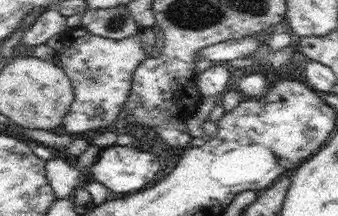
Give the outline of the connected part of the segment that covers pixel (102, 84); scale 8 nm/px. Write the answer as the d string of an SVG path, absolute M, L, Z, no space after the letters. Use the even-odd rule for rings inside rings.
M80 25L68 28L60 35L62 50L56 53L58 65L72 81L76 99L70 113L64 117L64 127L79 135L108 125L115 125L116 117L125 107L135 70L148 57L137 35L122 40L88 33Z

